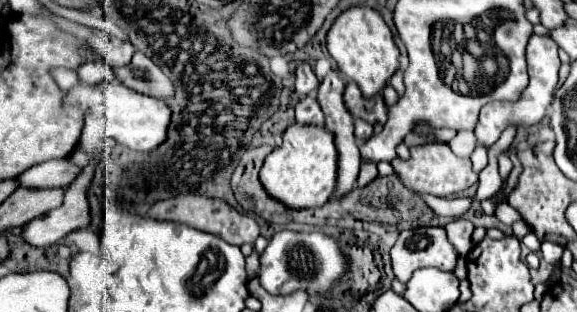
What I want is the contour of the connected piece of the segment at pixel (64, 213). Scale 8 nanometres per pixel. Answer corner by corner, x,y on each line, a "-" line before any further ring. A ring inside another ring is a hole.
88,165
80,173
76,183
66,191
64,207
58,207
26,223
22,237
34,247
48,247
64,239
68,233
88,227
90,225
90,205
88,205
84,189
90,185
92,177
94,177
94,167

